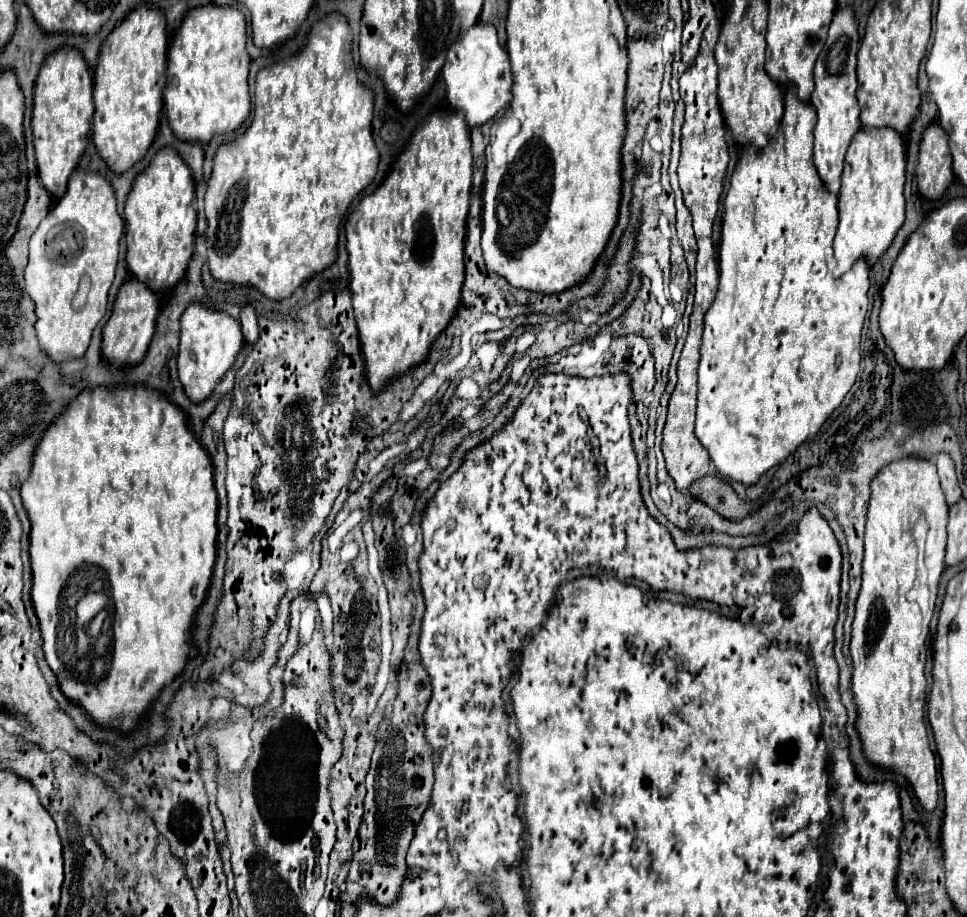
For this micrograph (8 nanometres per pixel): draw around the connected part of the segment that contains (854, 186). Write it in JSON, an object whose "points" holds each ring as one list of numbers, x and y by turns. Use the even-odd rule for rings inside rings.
{"points":[[862,127,854,135,854,139,846,151,842,185,840,185,840,193,838,193,840,223,838,223,838,231,834,237,834,255,838,259,838,265,836,265,838,273,846,273,850,269,850,265,862,255,866,255,868,265,874,265,878,261,878,257,890,247,896,231,904,223,904,195,902,195,904,181,906,181,904,175,906,175,906,151,904,151,904,141,898,131]]}

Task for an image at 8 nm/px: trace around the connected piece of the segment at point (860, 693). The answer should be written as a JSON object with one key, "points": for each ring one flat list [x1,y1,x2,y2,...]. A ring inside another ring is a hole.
{"points":[[904,457,896,463,882,467,870,483,868,521,864,537,864,563,862,563,862,589,856,599,850,655,854,661,852,691,854,691,854,701,858,705,858,733,862,739,864,755,874,765,902,773,914,787,914,793,922,803,922,807,926,811,934,811,938,801,938,779,936,779,938,771,936,771,936,755,928,737,928,727,924,723,924,697,926,697,924,663,926,663,928,625,934,612,934,599,940,575,930,577,932,595,929,596,929,574,925,564,926,543,924,543,924,561,922,561,924,569,918,567,918,543,914,543,914,527,918,527,918,519,924,521,930,519,930,529,934,529,934,563,938,563,938,567,944,567,948,505,944,501,944,491,936,475,936,465,922,457]]}

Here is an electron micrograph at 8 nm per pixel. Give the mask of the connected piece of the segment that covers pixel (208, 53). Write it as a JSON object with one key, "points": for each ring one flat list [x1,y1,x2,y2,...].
{"points":[[214,3,190,9,184,15,182,25,176,31,170,51,168,51,164,107,166,107,166,117,174,135,182,141,198,141,204,145,212,139,214,133,230,133,238,129,250,115,248,69,250,69,250,55,246,53,244,15,236,9,220,7]]}

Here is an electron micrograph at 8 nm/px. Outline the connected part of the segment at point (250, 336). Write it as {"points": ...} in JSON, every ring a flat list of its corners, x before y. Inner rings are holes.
{"points":[[244,305,240,311,240,325,242,325,242,335,248,343,254,343,258,339,258,321,256,321,256,311,252,305]]}

